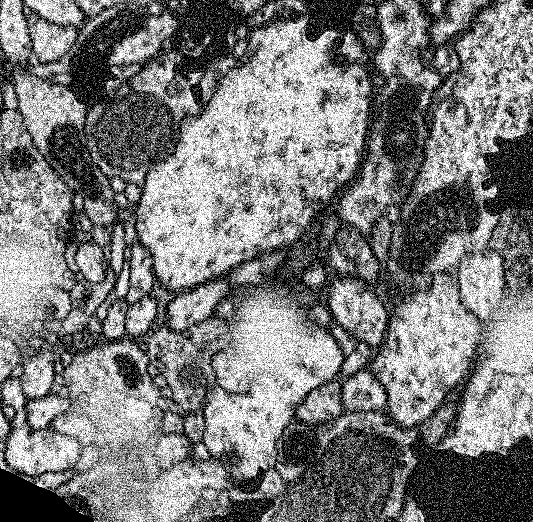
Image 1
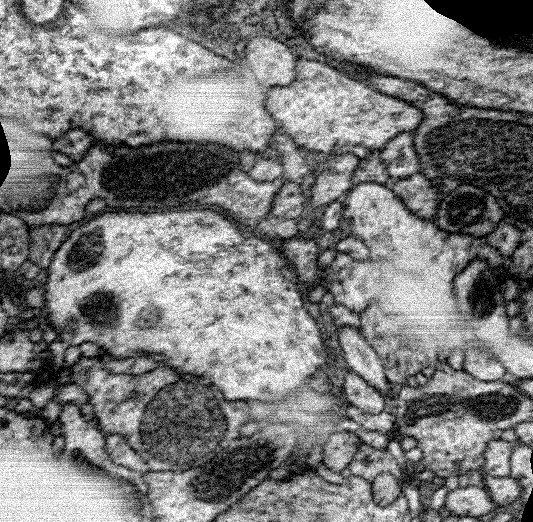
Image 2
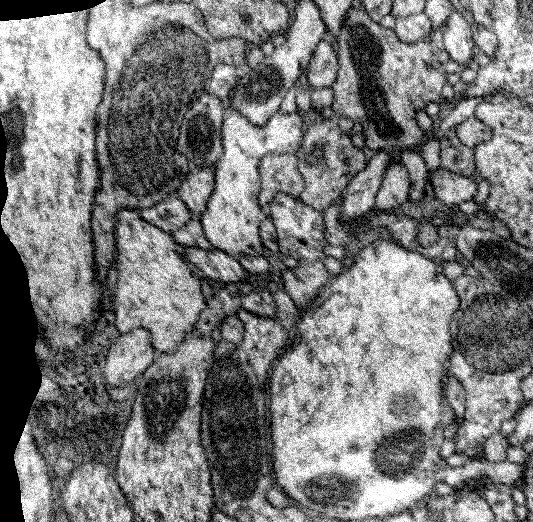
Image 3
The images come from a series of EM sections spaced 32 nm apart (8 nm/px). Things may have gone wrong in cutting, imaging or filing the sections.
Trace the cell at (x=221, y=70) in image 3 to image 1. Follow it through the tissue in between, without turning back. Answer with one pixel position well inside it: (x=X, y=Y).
(x=270, y=483)

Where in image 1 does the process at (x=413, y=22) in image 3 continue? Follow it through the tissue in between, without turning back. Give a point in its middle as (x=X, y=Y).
(x=79, y=426)

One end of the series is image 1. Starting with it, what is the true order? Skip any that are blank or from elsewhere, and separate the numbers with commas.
1, 2, 3

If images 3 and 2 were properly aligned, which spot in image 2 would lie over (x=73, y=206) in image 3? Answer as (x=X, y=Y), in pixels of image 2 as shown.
(x=435, y=70)

